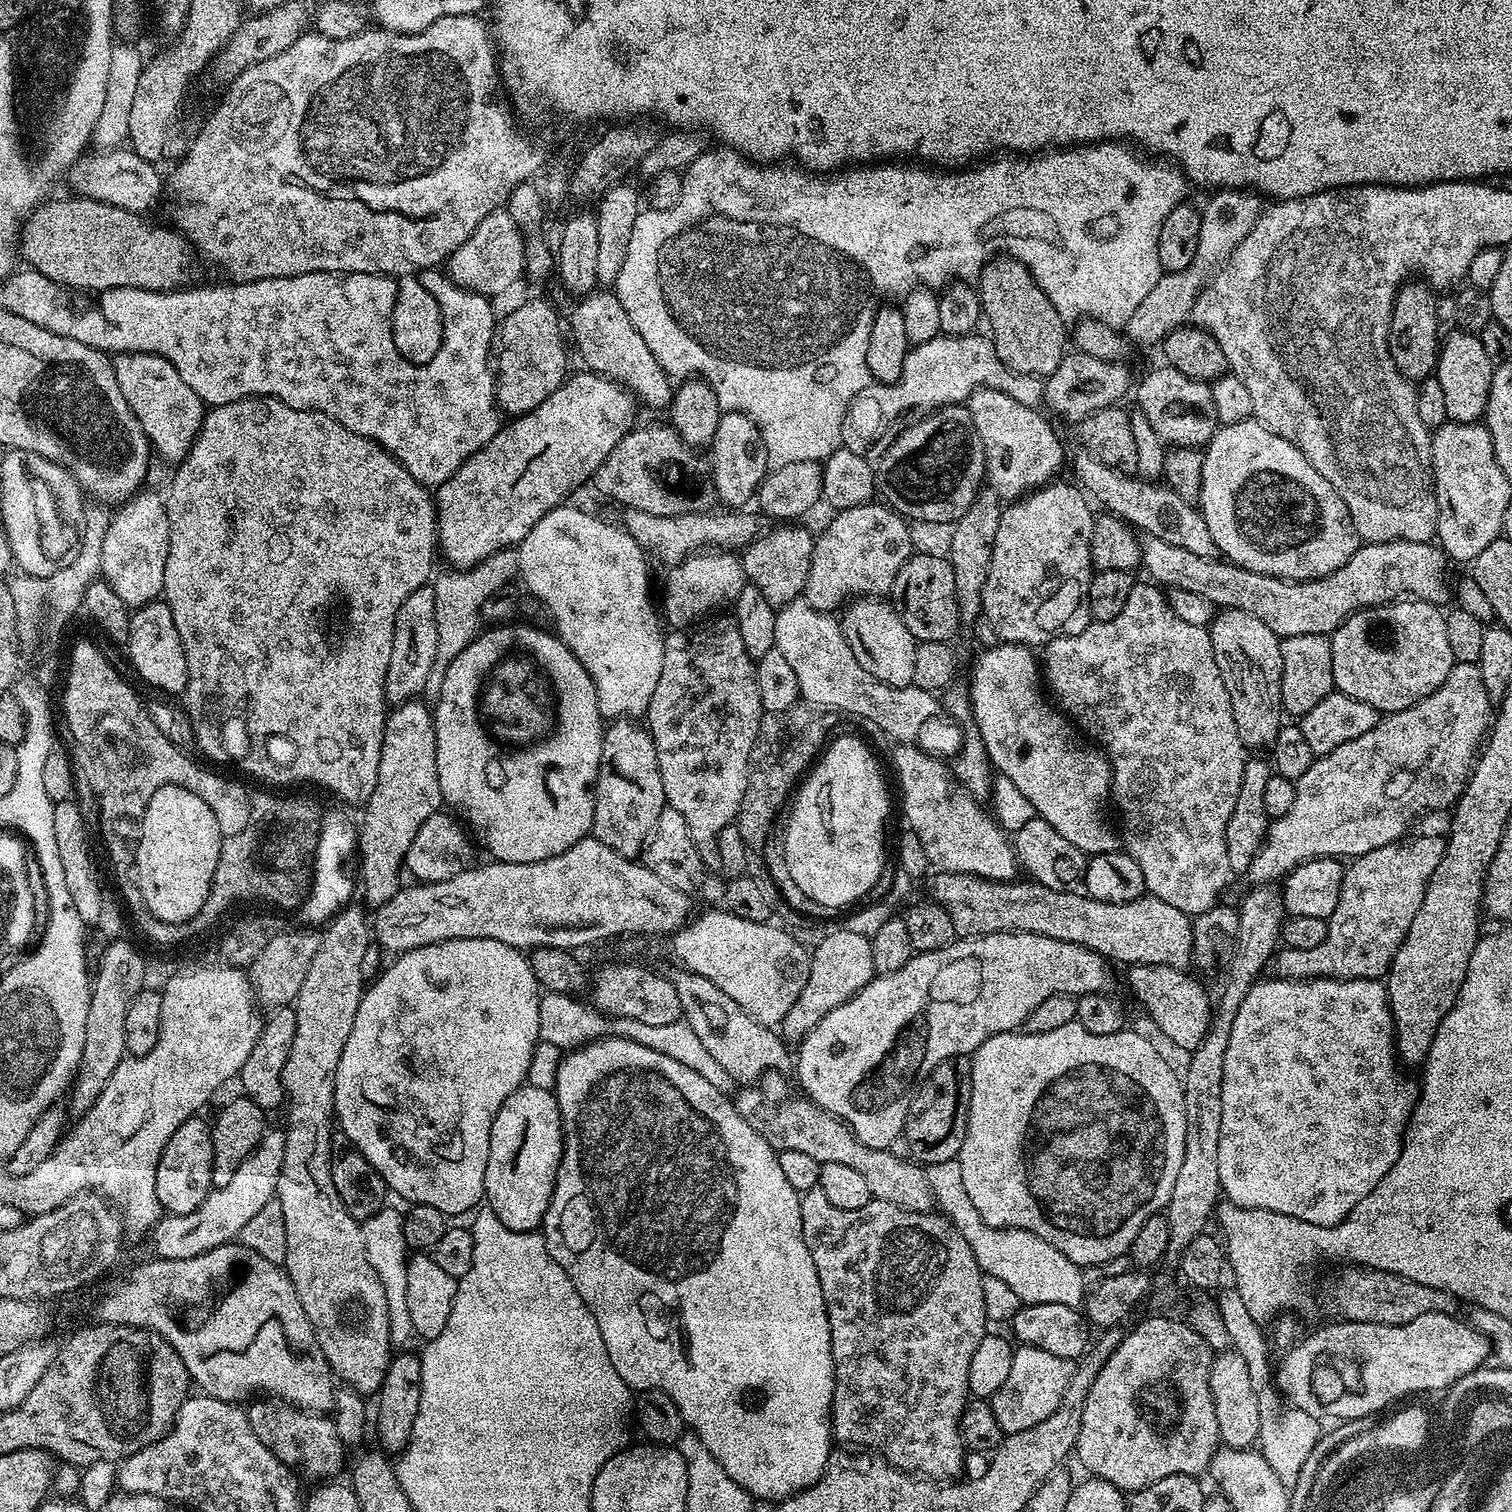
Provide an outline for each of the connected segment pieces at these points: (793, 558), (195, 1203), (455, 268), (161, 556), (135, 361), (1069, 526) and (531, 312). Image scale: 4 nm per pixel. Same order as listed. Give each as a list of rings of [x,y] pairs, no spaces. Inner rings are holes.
[[[778,526],[756,537],[742,552],[742,563],[747,583],[758,586],[774,609],[781,609],[791,600],[801,599],[806,578],[810,574],[812,551],[816,545],[813,533],[796,526]]]
[[[197,1114],[191,1116],[186,1122],[182,1122],[182,1126],[178,1126],[178,1130],[174,1130],[174,1134],[170,1134],[170,1142],[166,1142],[166,1146],[160,1155],[160,1161],[156,1167],[156,1193],[161,1209],[167,1215],[181,1216],[198,1210],[198,1206],[202,1206],[202,1202],[213,1189],[214,1146],[212,1145],[212,1126],[207,1119],[204,1121],[202,1117],[203,1115]]]
[[[497,210],[486,214],[486,218],[482,218],[482,222],[478,222],[474,234],[470,234],[470,238],[466,242],[462,242],[462,246],[458,246],[458,250],[454,250],[448,255],[446,275],[453,284],[460,288],[466,288],[470,292],[477,292],[480,296],[497,298],[496,296],[502,295],[507,288],[514,287],[520,278],[522,280],[525,275],[525,262],[526,250],[524,249],[523,234],[506,210]]]
[[[148,491],[137,492],[111,513],[106,539],[102,541],[100,575],[110,586],[110,590],[114,590],[114,594],[118,594],[118,598],[122,598],[122,602],[126,602],[132,610],[161,599],[166,574],[166,554],[170,550],[170,526],[164,509],[165,497],[161,493],[159,496],[156,492]]]
[[[122,352],[114,360],[114,378],[118,378],[122,398],[126,398],[126,406],[138,418],[153,453],[169,460],[172,466],[184,460],[200,433],[206,405],[182,382],[182,374],[153,352]]]
[[[1060,483],[1045,484],[1043,488],[1033,490],[1027,496],[1021,496],[1020,499],[1011,501],[1001,511],[998,518],[998,534],[994,538],[994,554],[990,558],[990,574],[986,577],[986,590],[982,590],[982,616],[985,621],[988,619],[988,624],[992,627],[993,634],[996,635],[995,639],[1005,644],[1023,644],[1025,646],[1040,644],[1039,646],[1044,646],[1055,636],[1076,636],[1093,623],[1092,611],[1088,605],[1088,591],[1094,575],[1092,555],[1090,554],[1092,531],[1096,525],[1094,511],[1092,512],[1093,505],[1090,503],[1089,497],[1075,483],[1072,483],[1073,485]]]
[[[528,300],[503,316],[498,324],[498,359],[494,364],[496,403],[501,413],[515,418],[542,406],[569,375],[568,352],[570,356],[565,329],[560,329],[557,314],[546,301]]]

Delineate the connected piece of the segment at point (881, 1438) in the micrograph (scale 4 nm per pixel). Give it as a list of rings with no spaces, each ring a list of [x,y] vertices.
[[[817,1186],[801,1195],[800,1213],[802,1238],[806,1242],[806,1250],[810,1250],[810,1258],[814,1258],[814,1270],[818,1270],[818,1282],[822,1286],[822,1298],[830,1326],[832,1361],[836,1375],[830,1427],[835,1439],[840,1439],[844,1443],[841,1445],[844,1446],[863,1446],[865,1449],[875,1450],[895,1468],[901,1468],[909,1474],[919,1474],[937,1482],[959,1477],[959,1472],[964,1468],[964,1456],[966,1457],[964,1440],[960,1436],[960,1419],[970,1399],[970,1358],[974,1358],[978,1342],[982,1342],[990,1327],[986,1301],[982,1298],[985,1275],[974,1258],[974,1250],[970,1250],[966,1238],[958,1234],[958,1230],[947,1216],[935,1211],[911,1212],[902,1206],[896,1206],[894,1202],[871,1200],[869,1204],[862,1206],[862,1210],[838,1210],[838,1206],[832,1205],[826,1194],[822,1194],[822,1190]]]

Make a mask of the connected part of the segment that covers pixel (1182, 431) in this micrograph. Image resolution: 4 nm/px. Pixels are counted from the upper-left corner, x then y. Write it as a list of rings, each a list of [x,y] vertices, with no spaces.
[[[1161,366],[1144,376],[1144,381],[1134,388],[1139,411],[1150,418],[1150,426],[1162,439],[1165,445],[1172,448],[1203,449],[1216,433],[1218,421],[1214,410],[1214,394],[1211,383],[1186,378],[1178,370]]]

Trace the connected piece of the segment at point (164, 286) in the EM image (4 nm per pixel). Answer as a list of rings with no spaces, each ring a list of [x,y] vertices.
[[[79,194],[73,200],[49,198],[32,209],[22,224],[18,237],[18,252],[31,271],[40,272],[55,284],[79,290],[85,294],[105,292],[111,288],[141,288],[155,292],[175,292],[183,289],[192,276],[194,249],[175,227],[152,229],[143,215],[110,206],[106,202],[89,200]]]

